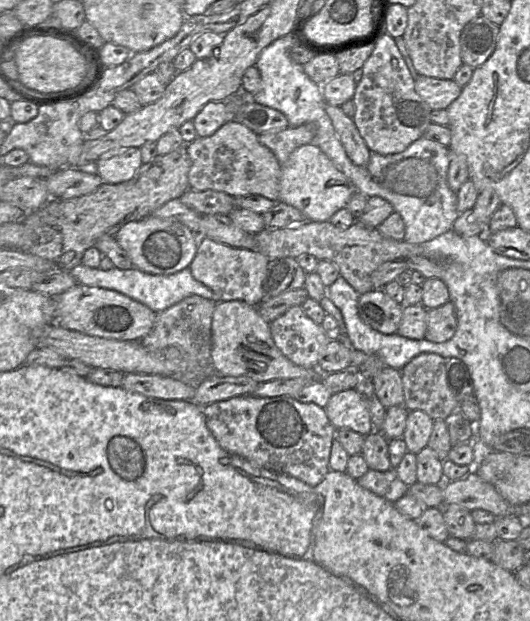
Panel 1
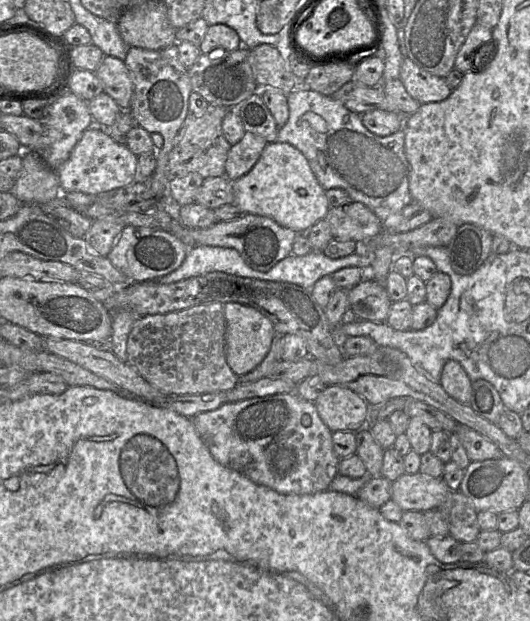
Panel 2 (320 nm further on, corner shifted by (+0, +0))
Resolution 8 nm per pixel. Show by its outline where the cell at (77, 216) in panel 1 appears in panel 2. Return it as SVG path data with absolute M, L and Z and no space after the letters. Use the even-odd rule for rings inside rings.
M209 104L202 116L188 113L169 154L169 182L175 177L189 173L197 173L203 178L225 176L225 163L231 145L223 135L222 120L229 109L225 106Z

